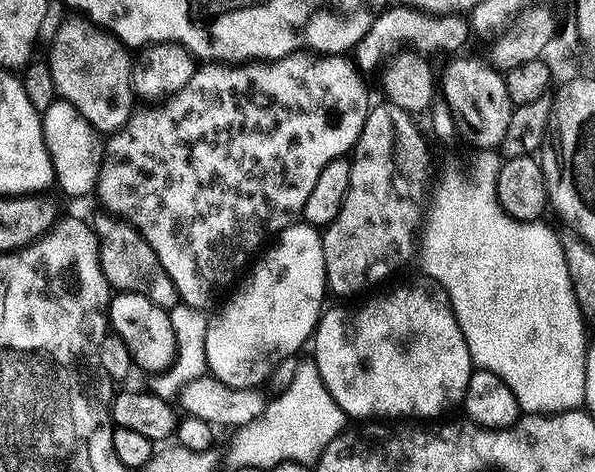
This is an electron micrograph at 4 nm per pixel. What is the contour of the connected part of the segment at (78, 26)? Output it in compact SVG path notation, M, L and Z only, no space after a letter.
M71 16L61 24L49 50L51 55L46 55L45 60L53 72L56 95L73 104L100 135L110 136L122 130L137 106L131 87L133 58L127 55L130 54L128 47L86 18Z

